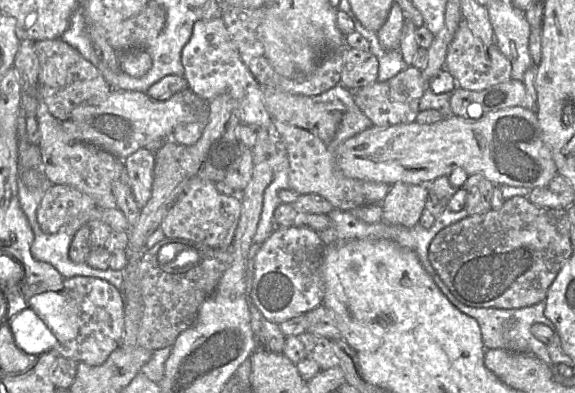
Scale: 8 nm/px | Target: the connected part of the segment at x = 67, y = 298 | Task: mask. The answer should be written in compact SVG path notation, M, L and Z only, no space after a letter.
M75 276L64 280L59 292L31 297L28 306L43 320L57 339L54 351L65 358L101 365L120 346L124 330L124 297L107 281Z

